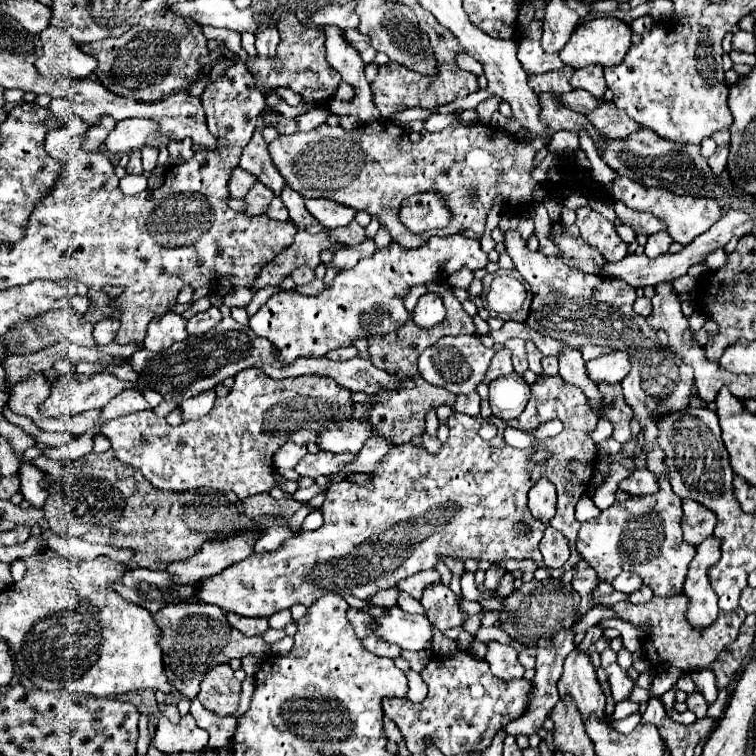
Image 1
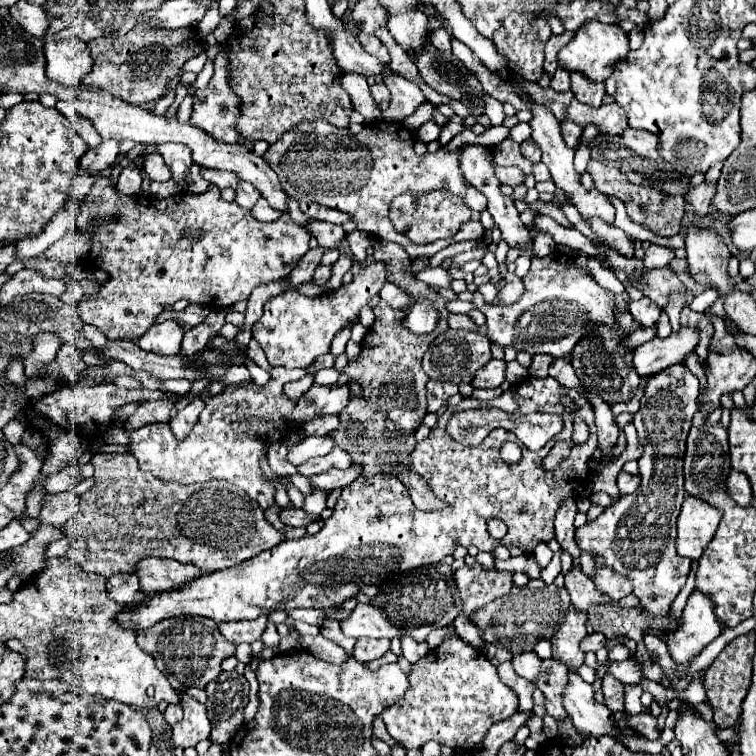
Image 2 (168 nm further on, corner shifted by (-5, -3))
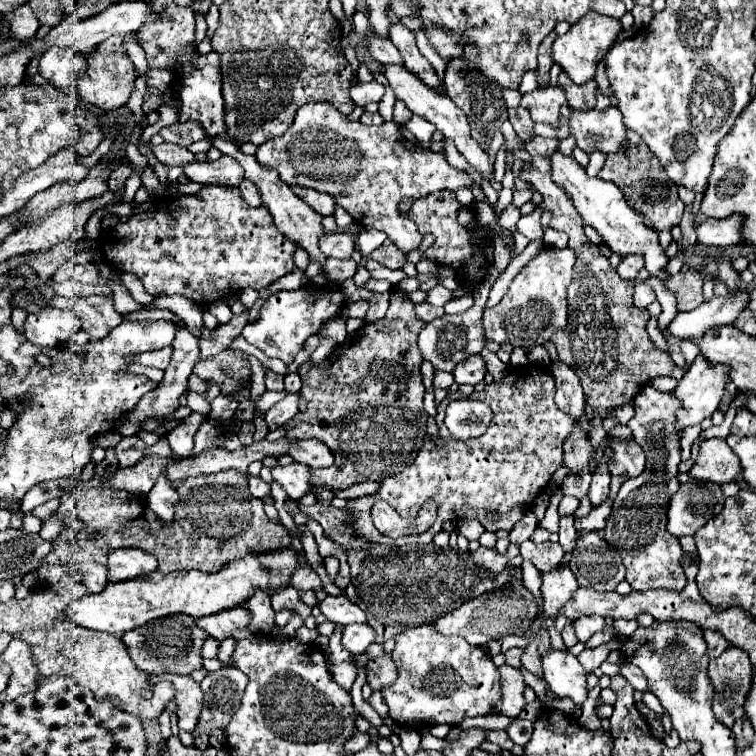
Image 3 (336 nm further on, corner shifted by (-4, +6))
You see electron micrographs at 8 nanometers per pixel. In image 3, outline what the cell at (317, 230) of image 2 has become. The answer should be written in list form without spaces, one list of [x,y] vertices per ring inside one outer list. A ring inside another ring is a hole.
[[[344,231],[324,233],[324,237],[318,241],[318,245],[326,257],[336,257],[336,259],[350,259],[352,251],[356,249],[354,237]]]

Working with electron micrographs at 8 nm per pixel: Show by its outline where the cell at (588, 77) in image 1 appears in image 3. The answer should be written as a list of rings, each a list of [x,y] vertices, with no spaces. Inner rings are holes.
[[[562,73],[558,81],[560,81],[560,87],[566,89],[566,99],[572,109],[594,109],[596,93],[598,93],[598,85],[594,79],[588,81],[586,85],[578,85],[566,73]]]

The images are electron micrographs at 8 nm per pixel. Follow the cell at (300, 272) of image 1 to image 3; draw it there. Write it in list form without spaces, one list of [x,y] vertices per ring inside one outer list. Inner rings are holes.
[[[326,257],[324,271],[326,271],[330,281],[344,281],[344,279],[348,279],[348,277],[352,277],[356,273],[356,261]]]

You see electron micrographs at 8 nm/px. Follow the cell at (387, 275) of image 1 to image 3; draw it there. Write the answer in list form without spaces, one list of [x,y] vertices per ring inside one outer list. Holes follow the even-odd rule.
[[[300,287],[296,291],[280,291],[274,293],[260,309],[260,317],[248,323],[242,329],[242,337],[264,351],[268,357],[282,359],[284,363],[292,363],[298,351],[302,349],[304,341],[318,333],[324,323],[334,319],[344,307],[342,291],[336,287]]]

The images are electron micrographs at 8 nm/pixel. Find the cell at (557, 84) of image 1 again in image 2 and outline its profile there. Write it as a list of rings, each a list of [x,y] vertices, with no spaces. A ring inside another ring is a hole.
[[[559,68],[557,72],[554,73],[553,78],[551,78],[551,84],[549,84],[553,90],[557,92],[565,92],[569,90],[569,72]]]

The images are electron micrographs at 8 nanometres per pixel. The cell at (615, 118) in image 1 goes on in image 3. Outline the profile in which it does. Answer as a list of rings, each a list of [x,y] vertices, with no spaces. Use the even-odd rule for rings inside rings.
[[[538,87],[532,93],[522,95],[520,107],[528,109],[532,121],[558,125],[558,109],[566,105],[566,91],[560,87]]]

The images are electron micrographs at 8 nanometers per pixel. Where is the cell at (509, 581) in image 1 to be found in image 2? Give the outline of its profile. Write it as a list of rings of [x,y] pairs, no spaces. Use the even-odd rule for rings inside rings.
[[[481,564],[463,566],[455,572],[455,582],[463,600],[463,614],[469,616],[471,612],[483,608],[491,600],[509,594],[513,588],[511,572],[487,570]]]

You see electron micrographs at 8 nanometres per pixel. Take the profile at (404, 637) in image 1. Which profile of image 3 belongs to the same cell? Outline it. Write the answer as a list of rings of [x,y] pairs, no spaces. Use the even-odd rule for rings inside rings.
[[[328,595],[318,605],[320,605],[320,611],[324,613],[324,617],[332,623],[340,623],[340,625],[366,623],[364,611],[356,603],[352,603],[346,595],[338,595],[338,597]]]

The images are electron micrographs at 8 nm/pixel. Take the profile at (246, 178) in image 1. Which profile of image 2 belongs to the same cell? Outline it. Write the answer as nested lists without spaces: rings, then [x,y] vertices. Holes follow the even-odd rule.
[[[201,168],[201,176],[215,184],[217,188],[235,188],[239,178],[233,174],[233,172],[223,172],[223,170],[207,170],[207,168]]]

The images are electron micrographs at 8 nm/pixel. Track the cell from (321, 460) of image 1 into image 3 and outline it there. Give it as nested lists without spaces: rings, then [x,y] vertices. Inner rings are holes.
[[[308,439],[302,445],[298,445],[298,449],[294,449],[294,453],[290,453],[290,457],[294,457],[296,463],[306,463],[310,467],[332,467],[334,465],[334,453],[322,445],[322,441],[318,439]]]

